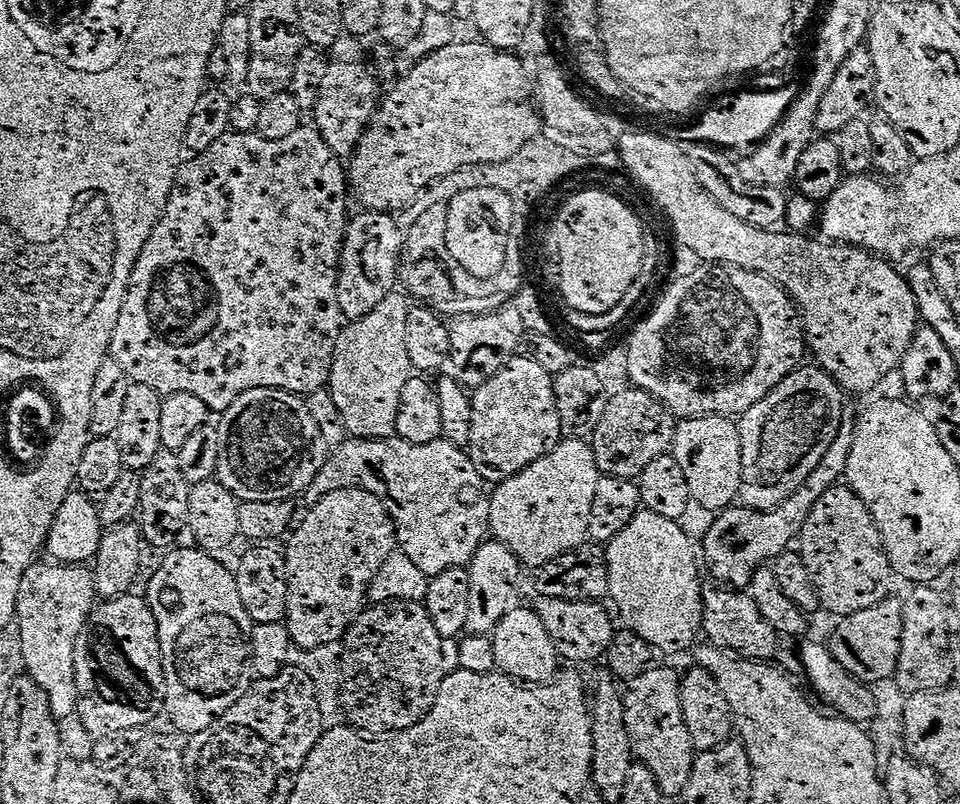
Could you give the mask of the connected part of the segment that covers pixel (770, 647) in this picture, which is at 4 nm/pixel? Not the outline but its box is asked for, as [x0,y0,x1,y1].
[703,586,780,662]

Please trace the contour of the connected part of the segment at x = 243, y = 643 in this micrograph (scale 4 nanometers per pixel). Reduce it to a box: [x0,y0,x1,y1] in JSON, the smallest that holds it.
[146,550,258,734]

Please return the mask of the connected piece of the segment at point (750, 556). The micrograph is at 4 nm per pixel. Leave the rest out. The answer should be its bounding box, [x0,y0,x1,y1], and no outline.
[702,442,852,590]

